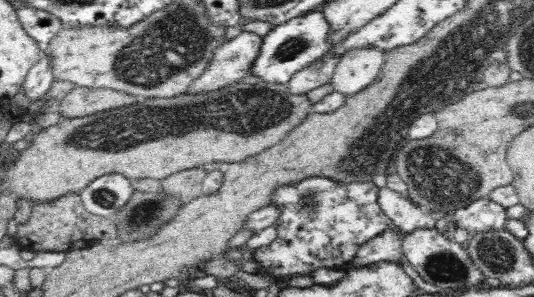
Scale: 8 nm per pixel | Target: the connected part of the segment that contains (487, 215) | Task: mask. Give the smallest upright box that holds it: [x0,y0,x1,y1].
[452,198,507,234]

